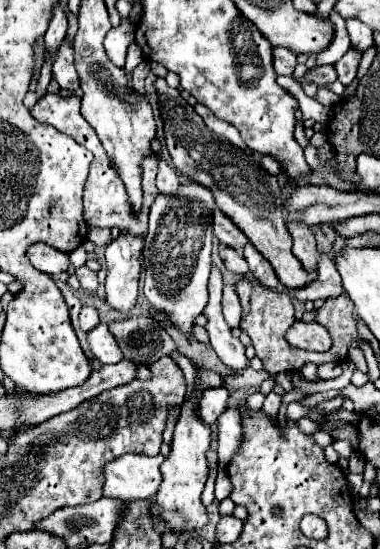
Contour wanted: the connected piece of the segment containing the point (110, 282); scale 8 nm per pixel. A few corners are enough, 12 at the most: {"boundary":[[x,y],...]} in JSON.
{"boundary":[[121,233],[105,249],[105,301],[137,303],[143,239]]}

